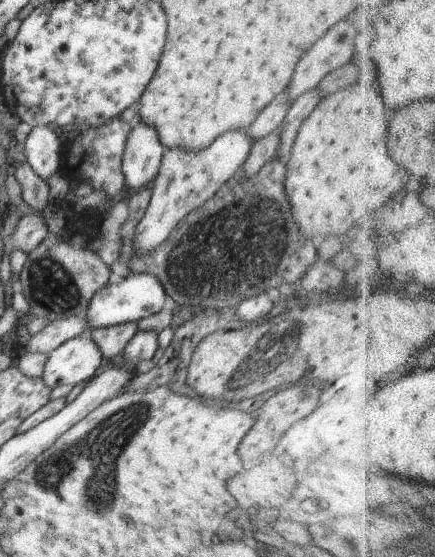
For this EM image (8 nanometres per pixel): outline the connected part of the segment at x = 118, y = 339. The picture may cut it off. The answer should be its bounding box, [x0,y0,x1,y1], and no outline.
[89,322,139,361]

